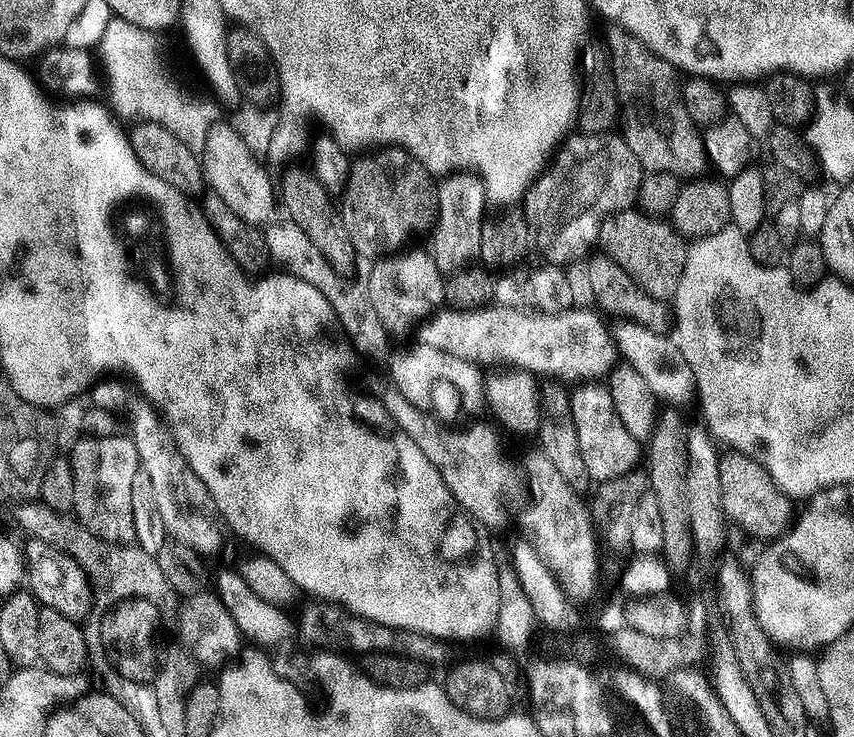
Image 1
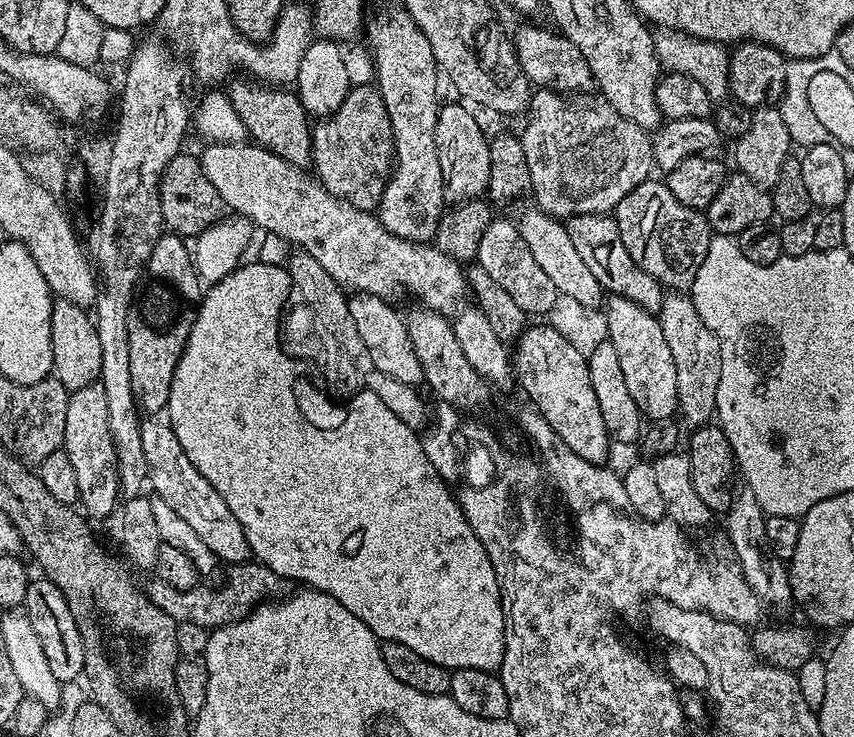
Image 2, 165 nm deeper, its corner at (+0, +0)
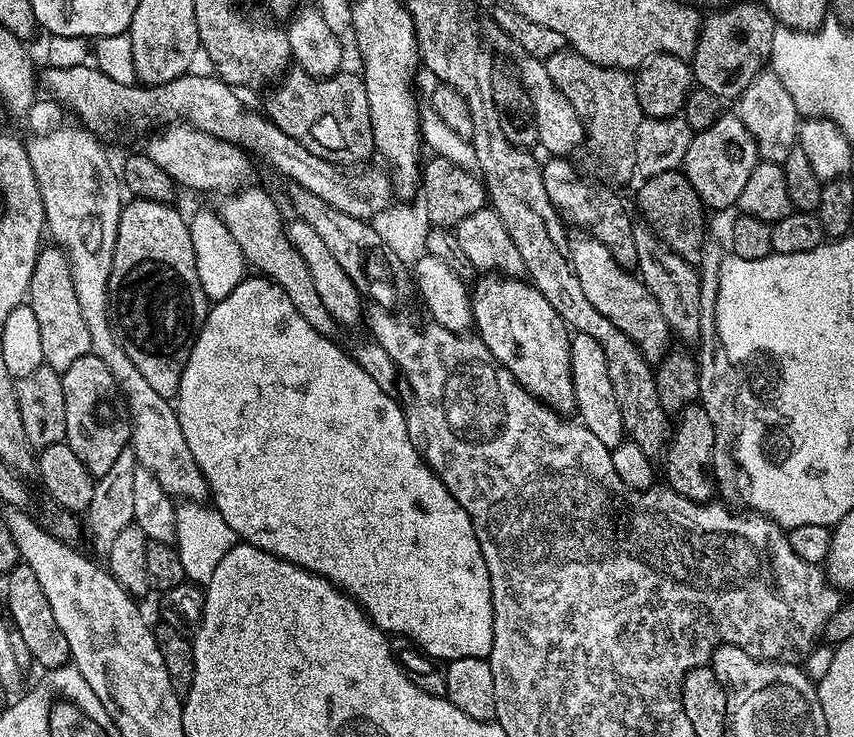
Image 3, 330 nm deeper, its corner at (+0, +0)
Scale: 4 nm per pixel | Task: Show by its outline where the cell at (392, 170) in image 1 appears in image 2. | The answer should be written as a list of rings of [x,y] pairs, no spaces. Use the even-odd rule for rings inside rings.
[[[371,83],[357,84],[348,89],[346,98],[332,115],[320,118],[311,125],[312,129],[312,163],[315,179],[320,181],[332,196],[344,200],[363,212],[379,209],[380,199],[392,175],[394,149],[392,147],[392,127],[390,114],[386,114],[386,106],[382,102],[379,91]]]

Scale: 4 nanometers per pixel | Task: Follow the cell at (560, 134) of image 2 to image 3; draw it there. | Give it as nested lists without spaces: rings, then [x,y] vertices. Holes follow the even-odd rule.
[[[571,50],[556,52],[544,61],[550,78],[566,94],[570,106],[579,114],[587,139],[592,140],[596,152],[612,164],[612,172],[624,180],[633,175],[636,167],[636,135],[638,126],[646,119],[639,108],[633,77],[622,68],[603,68],[601,64],[582,58]]]

